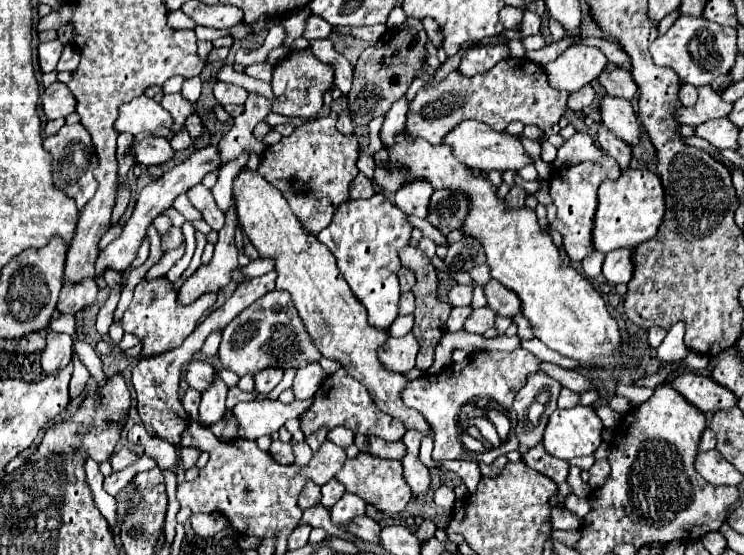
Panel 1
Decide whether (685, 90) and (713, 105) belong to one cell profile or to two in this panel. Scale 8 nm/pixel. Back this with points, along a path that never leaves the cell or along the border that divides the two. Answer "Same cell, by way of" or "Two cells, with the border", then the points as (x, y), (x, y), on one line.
Two cells, with the border (683, 106), (694, 107), (694, 105), (696, 105), (696, 103), (698, 102), (699, 88)

